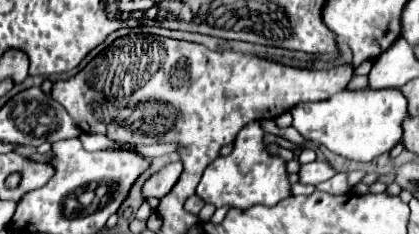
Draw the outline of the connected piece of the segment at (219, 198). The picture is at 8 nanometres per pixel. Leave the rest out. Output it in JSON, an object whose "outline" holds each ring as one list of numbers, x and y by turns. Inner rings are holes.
{"outline":[[217,159,205,169,201,183,197,187,197,195,215,207,231,207,231,209,249,209,253,205,267,205,273,207,279,201,291,197,291,183,285,169,283,159,283,171,217,171]]}

